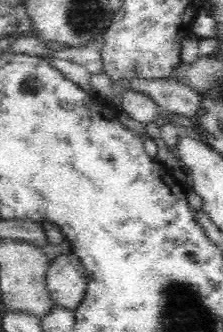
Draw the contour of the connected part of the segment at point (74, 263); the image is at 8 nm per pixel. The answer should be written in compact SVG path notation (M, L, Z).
M75 253L62 254L50 261L46 287L55 306L75 314L85 296L87 283L85 267Z

